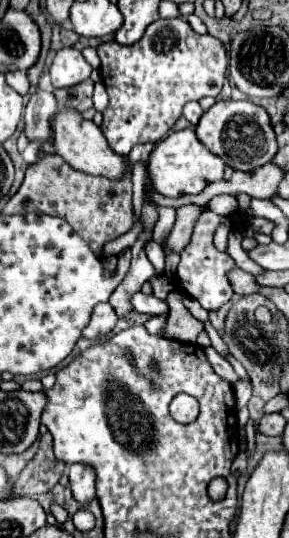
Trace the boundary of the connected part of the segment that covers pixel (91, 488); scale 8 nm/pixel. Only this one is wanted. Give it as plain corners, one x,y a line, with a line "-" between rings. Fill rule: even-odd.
84,463
70,465
70,489
78,503
88,503
96,495
96,471

